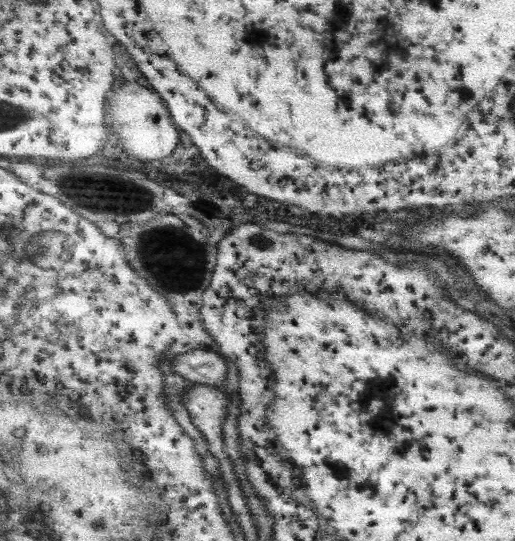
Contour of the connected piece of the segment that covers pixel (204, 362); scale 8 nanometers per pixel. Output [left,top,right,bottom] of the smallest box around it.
[173,350,229,386]

